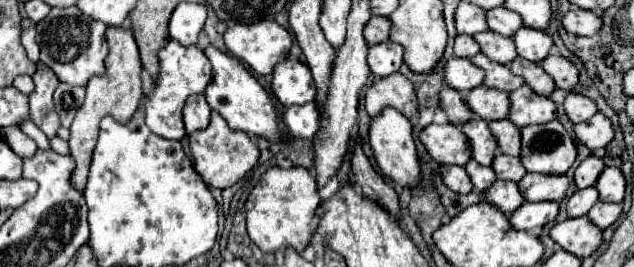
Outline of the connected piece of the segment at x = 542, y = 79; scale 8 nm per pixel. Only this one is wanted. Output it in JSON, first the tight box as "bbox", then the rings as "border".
{"bbox":[510,58,556,96],"border":[[[516,58],[512,60],[510,64],[510,70],[518,76],[522,76],[526,80],[526,84],[536,90],[538,94],[542,96],[550,96],[556,88],[556,84],[550,80],[550,76],[544,72],[544,68],[540,64],[534,64],[534,62],[528,62],[524,58]]]}

